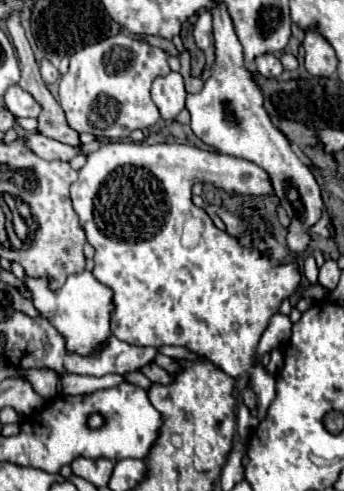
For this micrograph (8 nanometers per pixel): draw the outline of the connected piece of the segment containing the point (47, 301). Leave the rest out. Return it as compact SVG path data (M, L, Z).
M80 272L68 276L60 290L50 288L48 278L24 278L26 286L34 296L34 306L38 308L40 316L50 320L66 338L70 352L92 352L96 344L104 342L110 334L110 292L104 288L90 272Z

